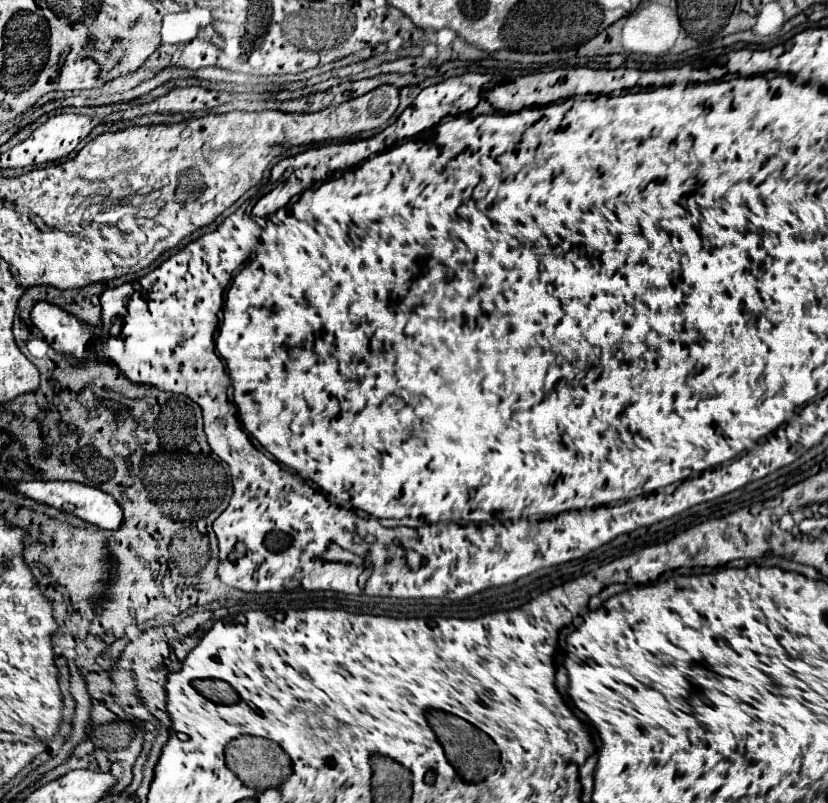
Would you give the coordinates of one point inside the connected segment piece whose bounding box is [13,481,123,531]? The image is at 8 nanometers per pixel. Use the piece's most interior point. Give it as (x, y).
(97, 507)

